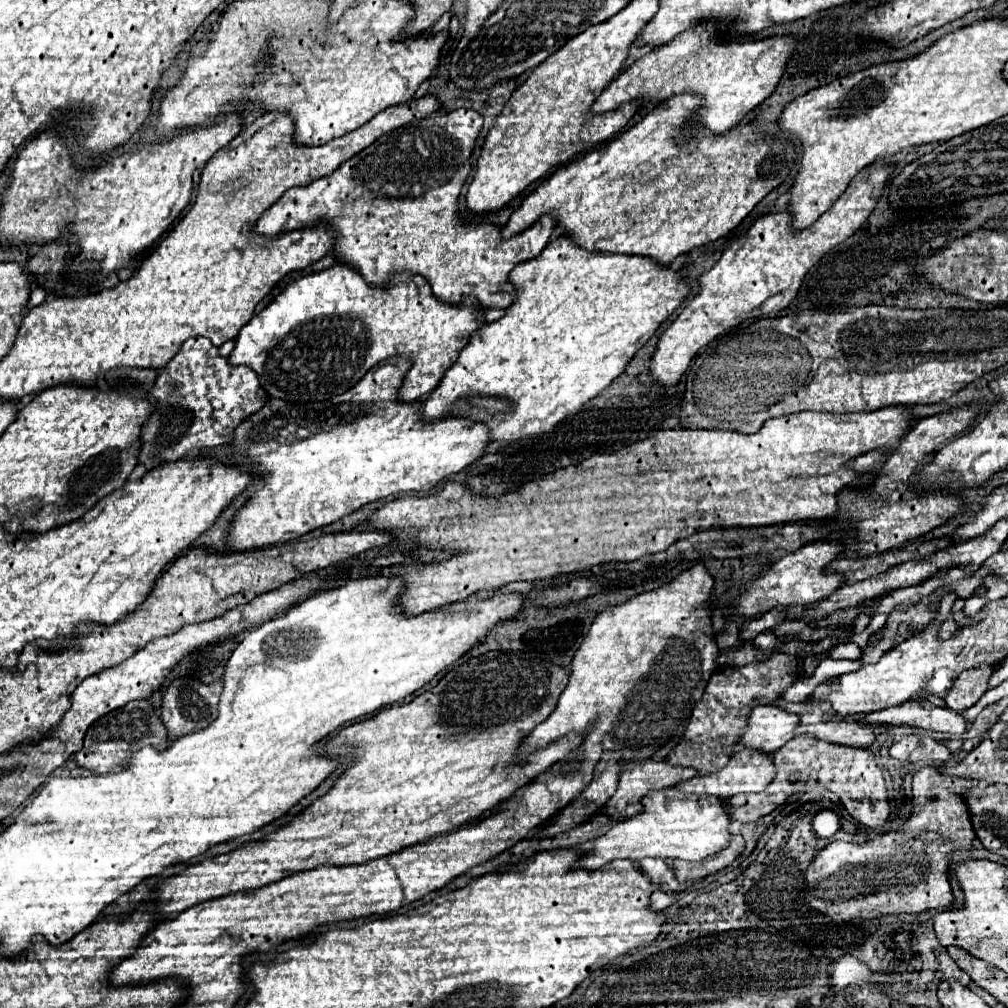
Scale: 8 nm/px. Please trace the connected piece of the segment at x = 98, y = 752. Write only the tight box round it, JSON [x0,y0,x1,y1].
[75,699,169,775]

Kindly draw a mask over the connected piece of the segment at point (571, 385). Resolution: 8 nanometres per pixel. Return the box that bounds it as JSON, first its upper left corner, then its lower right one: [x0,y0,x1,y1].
[423,237,689,447]

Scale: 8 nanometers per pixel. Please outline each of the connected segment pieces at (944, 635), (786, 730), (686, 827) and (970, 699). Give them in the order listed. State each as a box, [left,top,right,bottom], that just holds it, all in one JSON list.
[[939,613,961,641],[739,705,797,753],[575,789,731,869],[943,665,993,711]]

